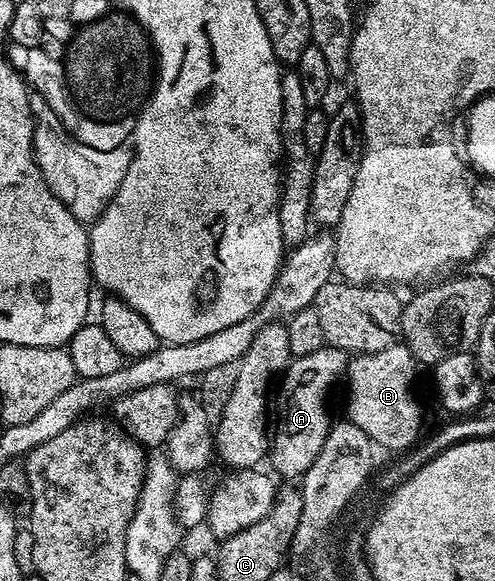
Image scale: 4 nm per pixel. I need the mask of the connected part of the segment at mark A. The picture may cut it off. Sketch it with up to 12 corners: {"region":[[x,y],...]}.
{"region":[[349,354],[289,363],[269,432],[272,471],[300,481],[333,424],[328,392]]}

